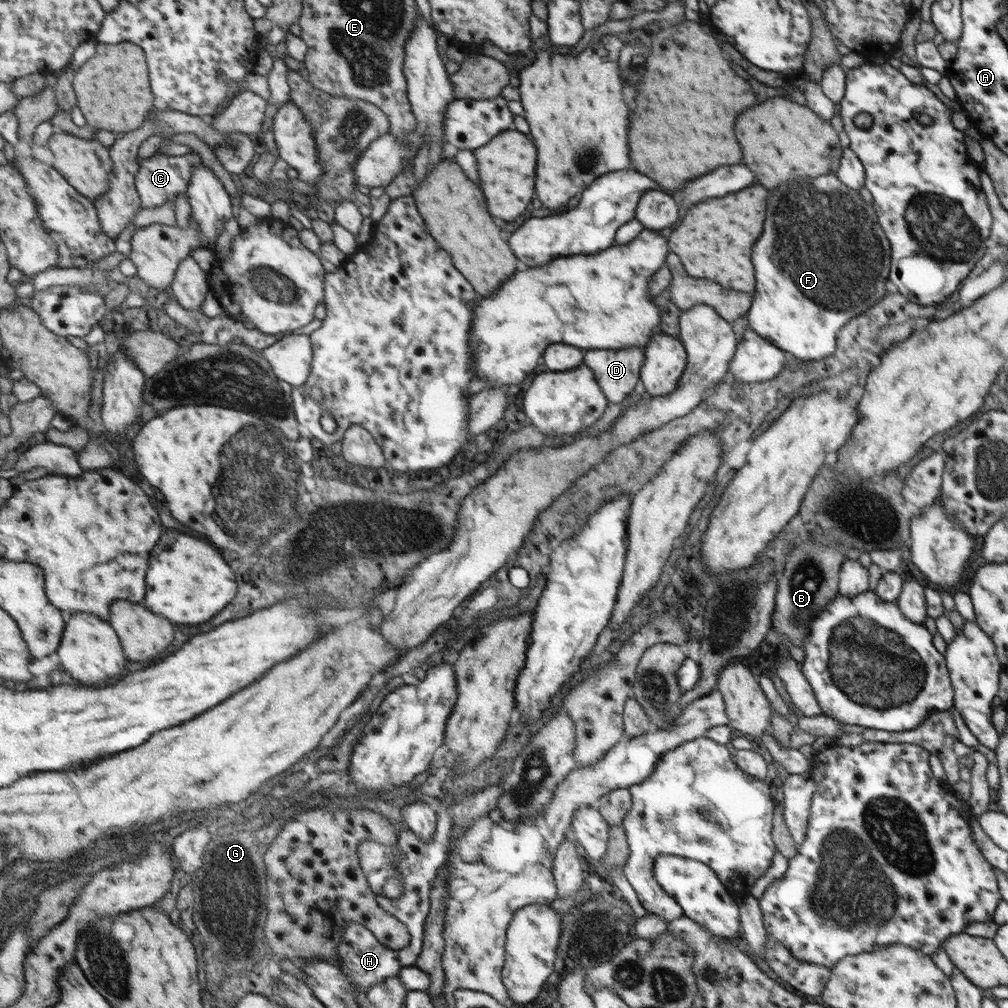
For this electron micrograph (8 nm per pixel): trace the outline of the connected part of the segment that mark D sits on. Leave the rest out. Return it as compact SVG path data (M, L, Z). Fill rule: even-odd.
M639 348L625 350L589 350L582 358L610 403L617 404L631 393L640 377L643 352Z

